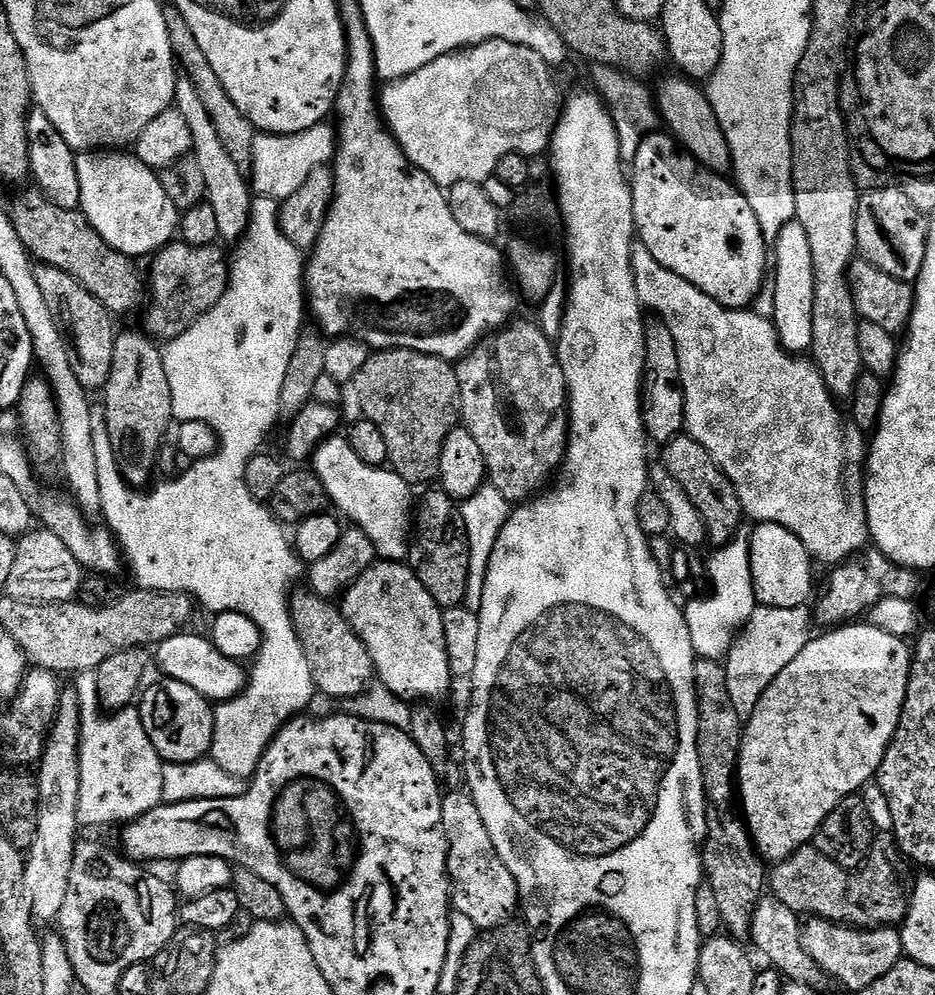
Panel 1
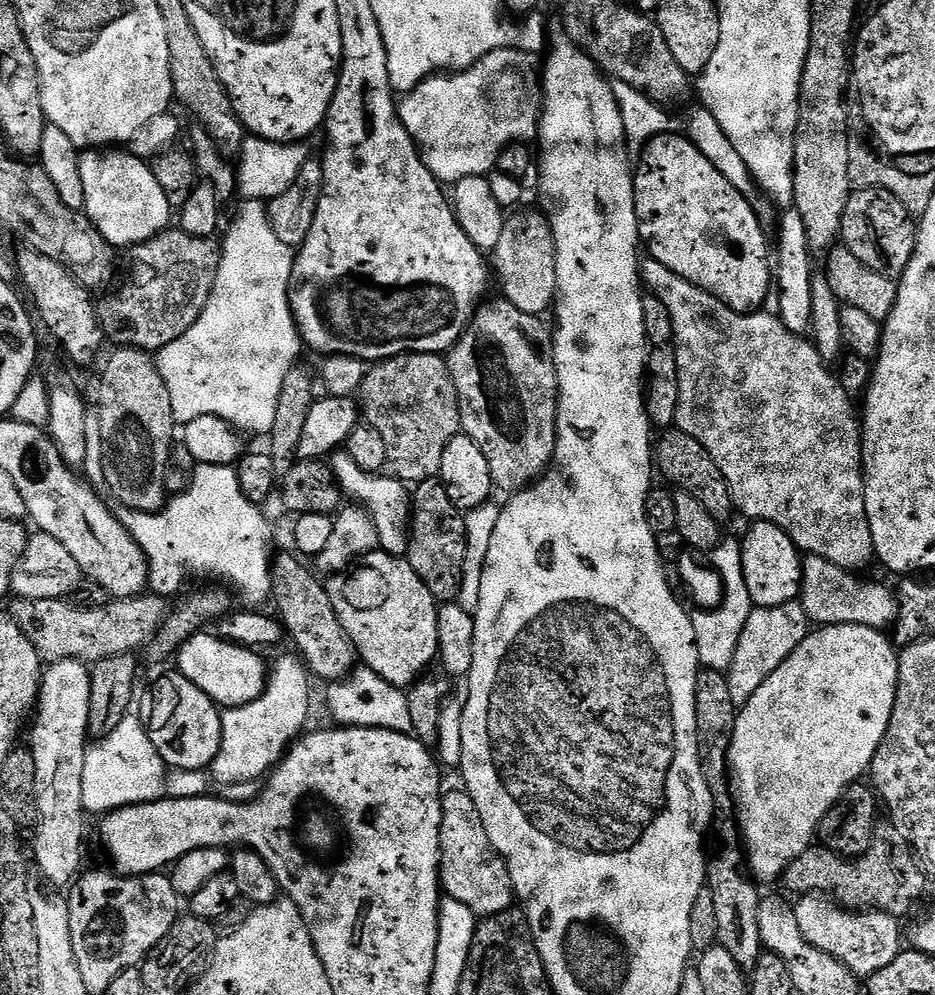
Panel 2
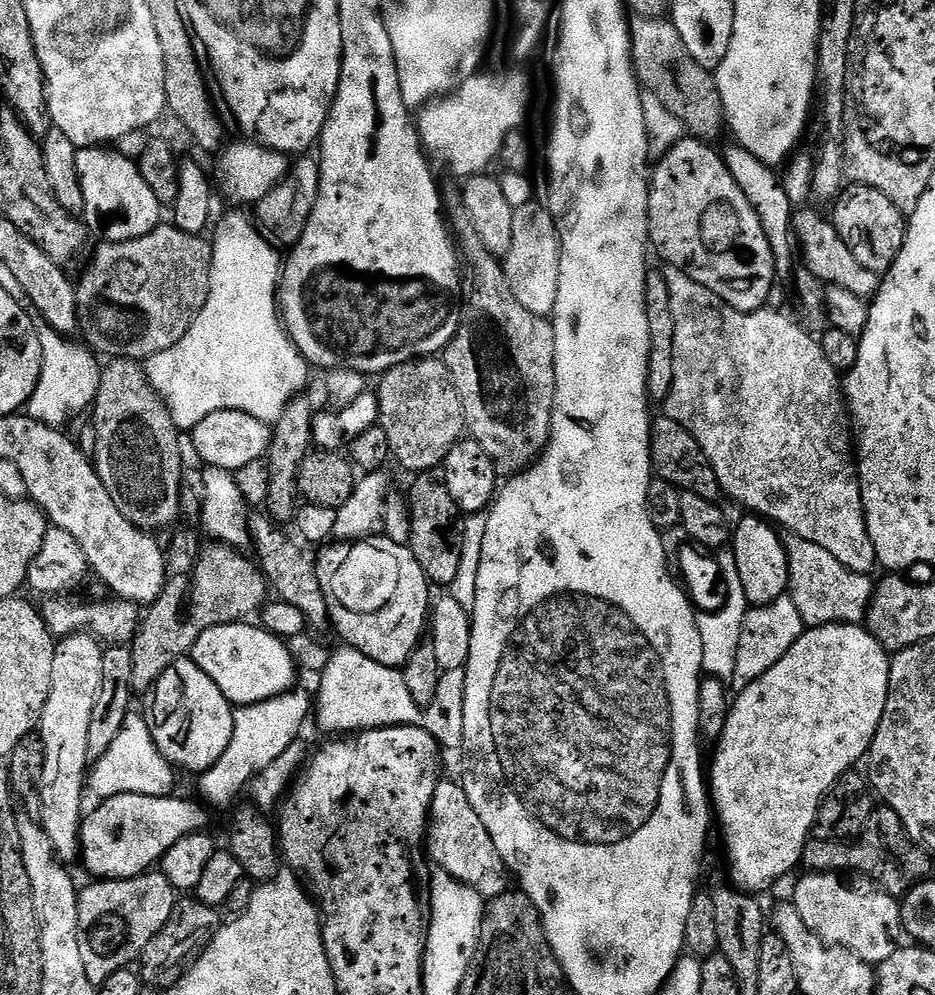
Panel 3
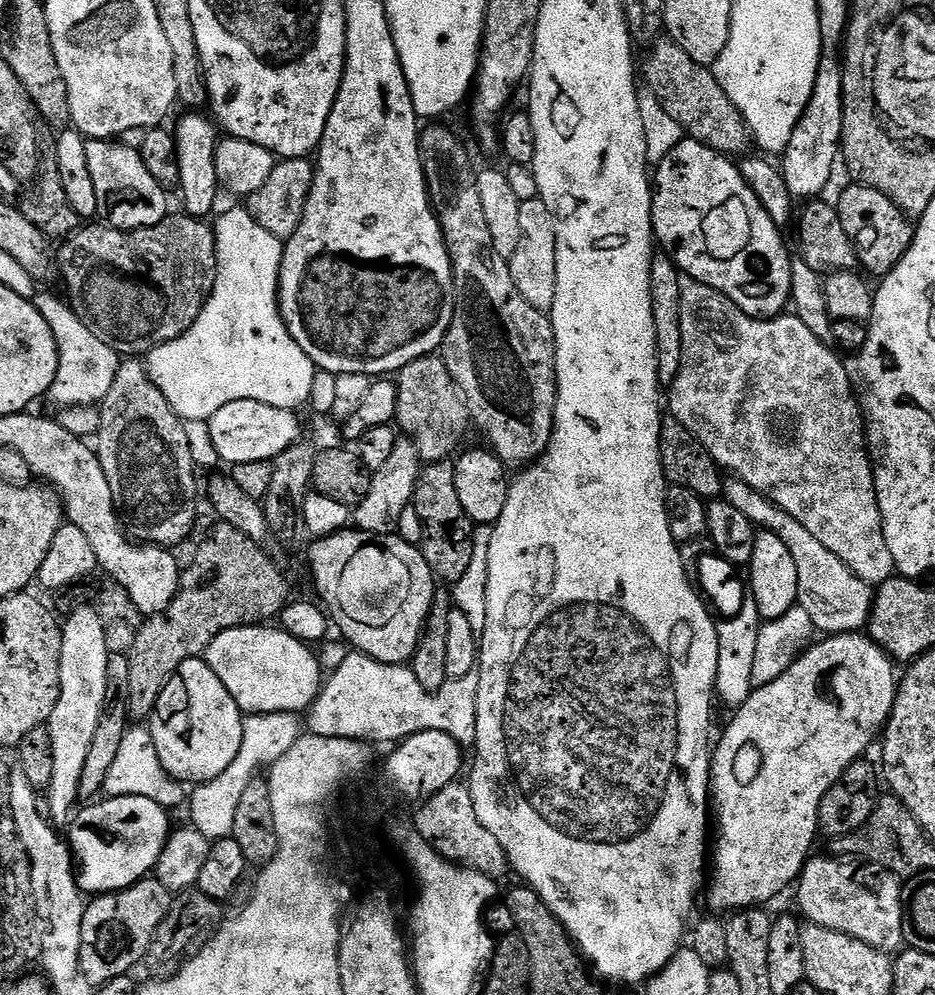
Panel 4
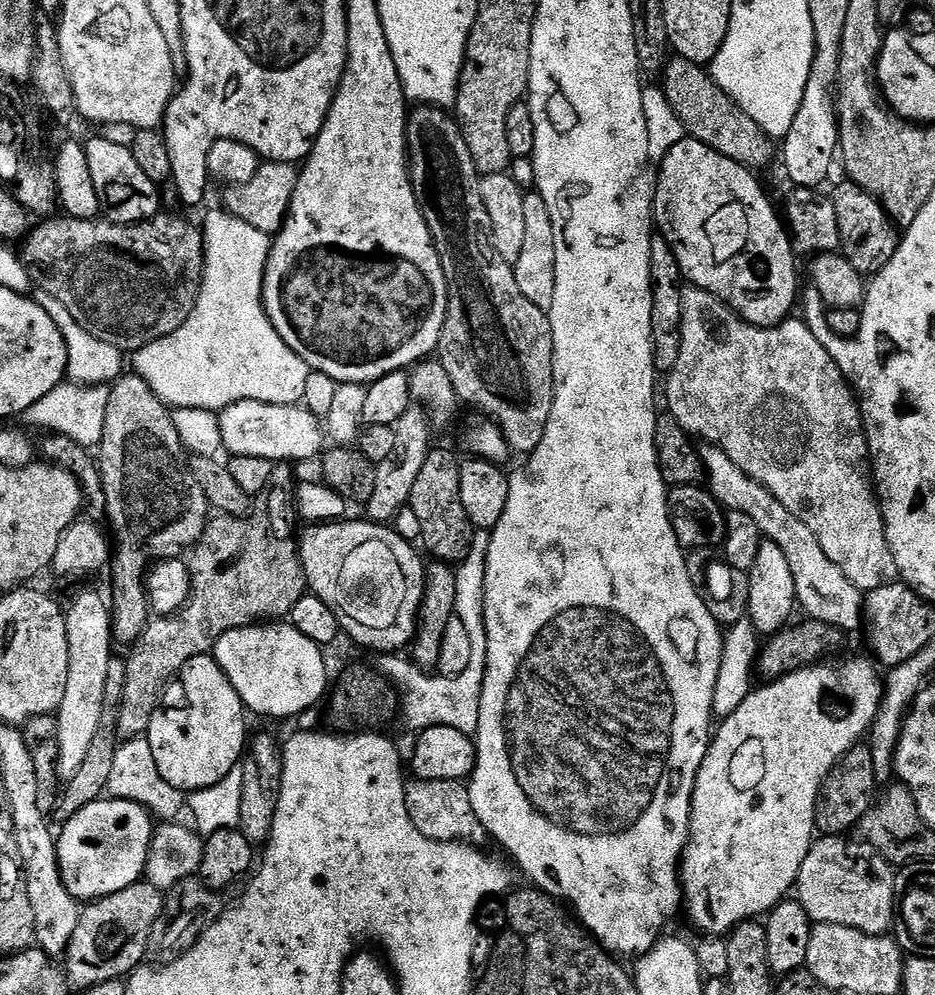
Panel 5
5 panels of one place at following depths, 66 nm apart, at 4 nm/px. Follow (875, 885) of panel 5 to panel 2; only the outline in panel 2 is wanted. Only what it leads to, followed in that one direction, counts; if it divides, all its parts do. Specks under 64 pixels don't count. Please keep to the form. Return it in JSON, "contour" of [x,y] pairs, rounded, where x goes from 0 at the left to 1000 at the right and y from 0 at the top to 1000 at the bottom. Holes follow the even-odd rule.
{"contour":[[[881,898],[857,899],[850,906],[849,912],[853,923],[853,935],[858,935],[862,947],[866,947],[875,955],[896,963],[896,967],[901,967],[918,982],[934,981],[939,975],[952,971],[952,967],[956,967],[956,963],[965,956],[965,950],[963,950],[964,926],[952,918],[938,915],[908,915],[902,909],[895,908],[894,905]]]}

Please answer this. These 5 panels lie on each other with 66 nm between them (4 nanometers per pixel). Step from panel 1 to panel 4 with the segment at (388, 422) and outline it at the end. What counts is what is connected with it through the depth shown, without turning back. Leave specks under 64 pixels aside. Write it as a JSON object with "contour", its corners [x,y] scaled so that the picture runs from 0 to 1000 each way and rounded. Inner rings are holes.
{"contour":[[[456,356],[450,361],[439,362],[435,368],[427,371],[425,378],[425,429],[443,447],[446,459],[452,465],[468,464],[480,457],[481,460],[505,425],[475,362],[467,357]]]}

